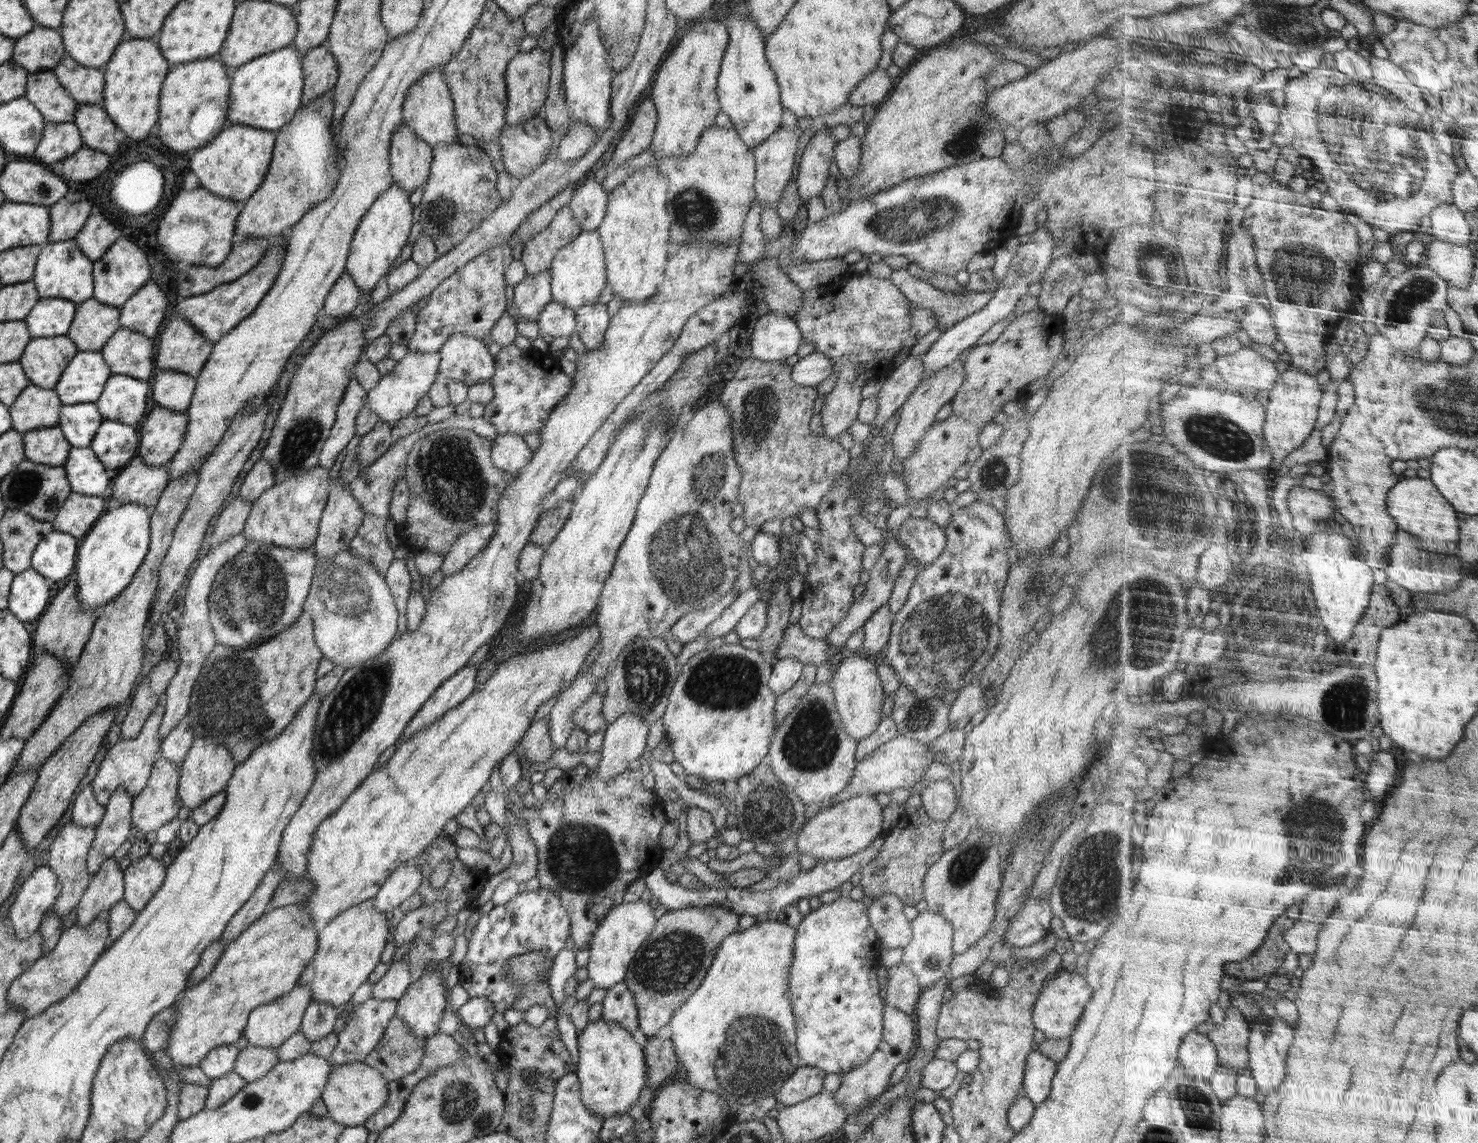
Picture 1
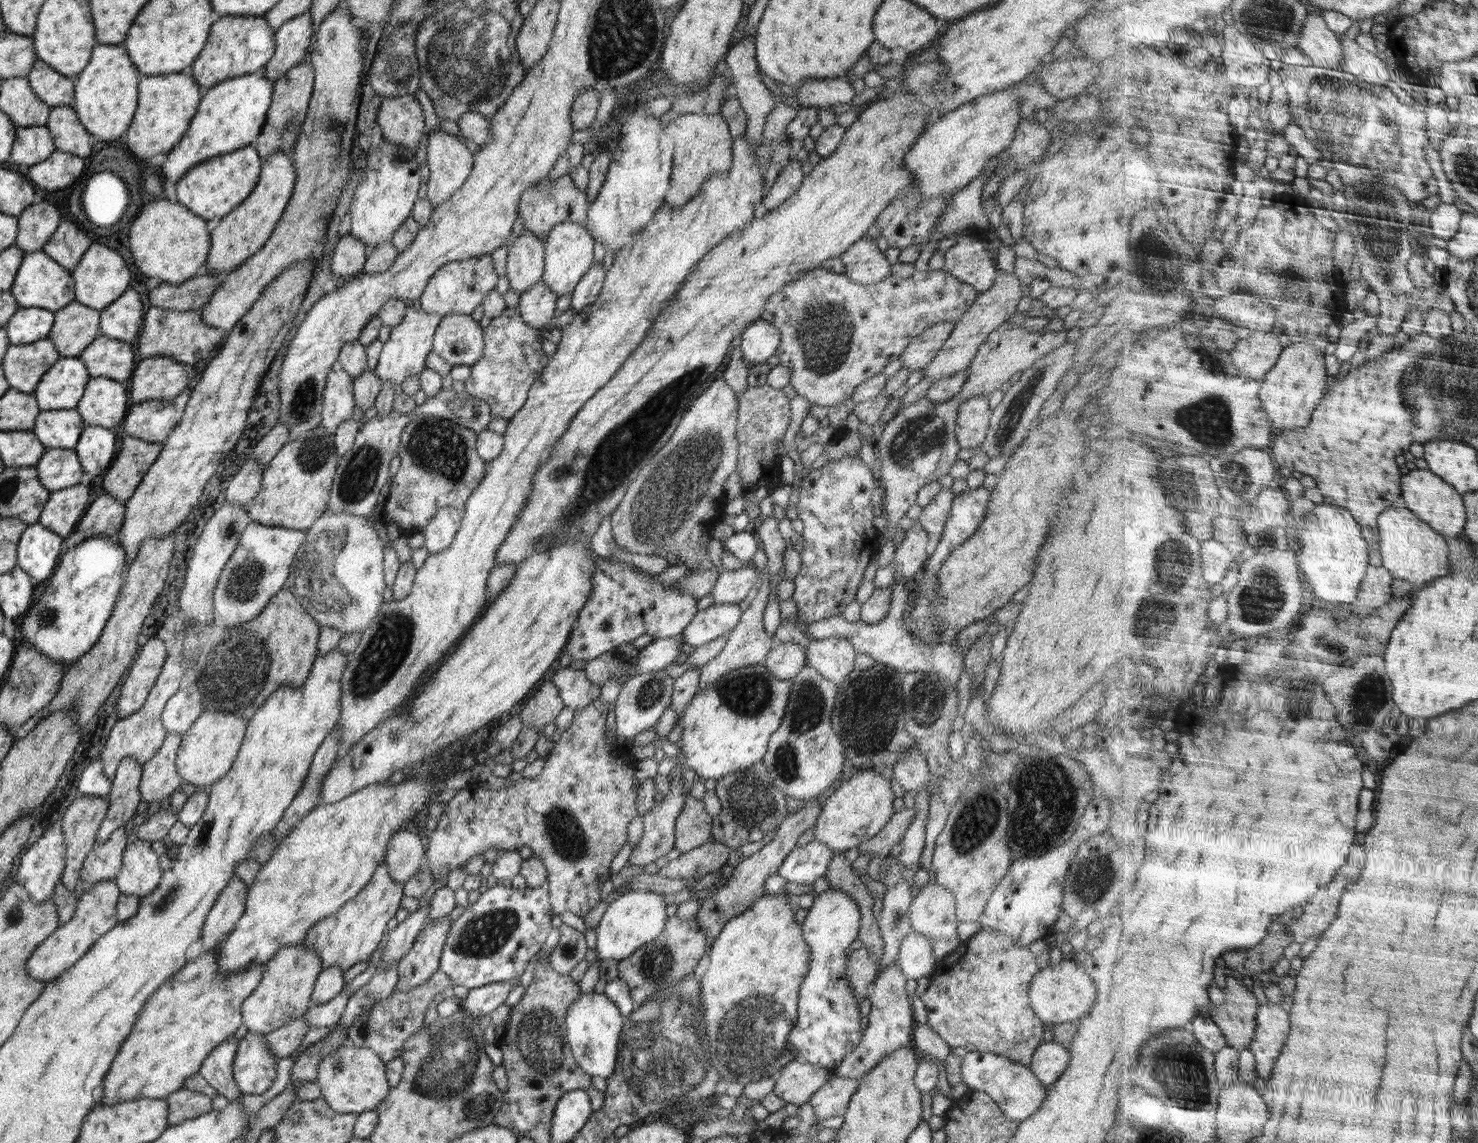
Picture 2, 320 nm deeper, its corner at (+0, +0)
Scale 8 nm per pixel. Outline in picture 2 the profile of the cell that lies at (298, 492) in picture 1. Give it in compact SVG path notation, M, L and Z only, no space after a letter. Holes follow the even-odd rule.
M321 424L306 436L290 439L263 469L262 488L247 513L252 521L305 531L326 510L339 456L334 435Z

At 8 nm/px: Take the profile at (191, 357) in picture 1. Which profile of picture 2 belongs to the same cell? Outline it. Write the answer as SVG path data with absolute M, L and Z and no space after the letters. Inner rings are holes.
M151 356L141 360L128 380L131 405L145 400L168 400L178 396L187 388L188 381L195 375L195 365L180 364L169 356Z

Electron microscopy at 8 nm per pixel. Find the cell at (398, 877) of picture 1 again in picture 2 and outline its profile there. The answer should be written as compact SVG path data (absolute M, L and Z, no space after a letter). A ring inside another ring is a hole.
M412 826L399 828L390 837L384 860L392 880L404 884L425 864L425 841Z

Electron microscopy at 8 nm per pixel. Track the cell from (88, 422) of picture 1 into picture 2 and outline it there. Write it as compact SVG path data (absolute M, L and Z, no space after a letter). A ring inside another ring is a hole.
M76 408L46 410L38 413L32 433L46 449L74 449L84 428Z

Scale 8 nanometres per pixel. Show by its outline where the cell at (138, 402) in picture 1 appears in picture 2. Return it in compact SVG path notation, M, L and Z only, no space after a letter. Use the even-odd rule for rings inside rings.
M97 376L88 379L76 409L82 416L84 427L112 429L126 418L130 406L127 384Z

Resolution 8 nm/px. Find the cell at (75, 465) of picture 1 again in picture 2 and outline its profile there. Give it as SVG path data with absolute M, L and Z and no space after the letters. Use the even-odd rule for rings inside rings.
M46 449L35 467L40 482L50 492L84 484L88 480L75 449Z

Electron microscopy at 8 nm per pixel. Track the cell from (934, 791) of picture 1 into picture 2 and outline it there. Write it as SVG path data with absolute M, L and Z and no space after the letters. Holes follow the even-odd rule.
M910 749L900 754L894 764L893 778L906 792L918 792L924 789L931 777L926 759L917 749Z

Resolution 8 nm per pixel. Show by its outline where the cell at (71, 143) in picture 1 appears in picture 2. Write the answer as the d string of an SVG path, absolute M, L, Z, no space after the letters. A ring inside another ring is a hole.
M30 126L17 128L12 144L12 154L9 161L23 167L34 166L50 158L56 152L50 130L46 126Z

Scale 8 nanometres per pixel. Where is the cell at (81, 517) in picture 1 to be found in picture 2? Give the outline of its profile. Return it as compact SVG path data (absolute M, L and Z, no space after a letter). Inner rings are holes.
M87 483L51 491L38 523L66 538L88 508Z

